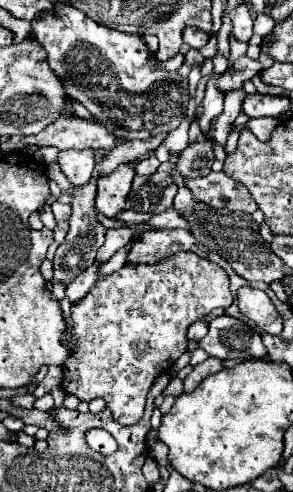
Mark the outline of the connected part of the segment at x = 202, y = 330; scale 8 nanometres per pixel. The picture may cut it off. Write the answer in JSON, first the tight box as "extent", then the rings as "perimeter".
{"extent":[187,320,208,341],"perimeter":[[[199,320],[193,323],[187,331],[188,340],[199,341],[208,333],[208,323],[205,320]]]}

